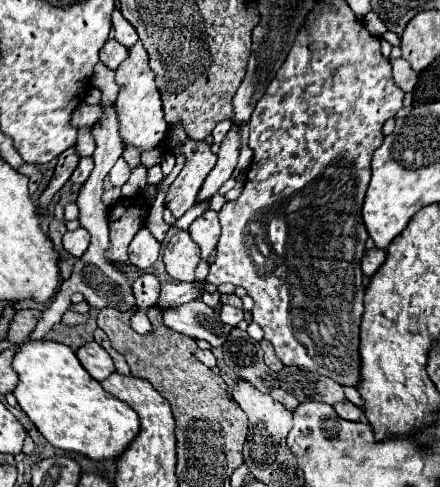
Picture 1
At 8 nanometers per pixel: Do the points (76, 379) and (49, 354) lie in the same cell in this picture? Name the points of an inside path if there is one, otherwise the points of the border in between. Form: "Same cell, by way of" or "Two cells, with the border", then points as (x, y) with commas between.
Same cell, by way of (76, 378)

